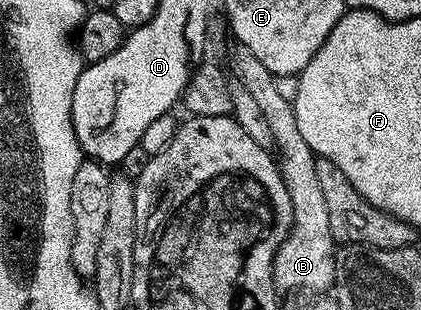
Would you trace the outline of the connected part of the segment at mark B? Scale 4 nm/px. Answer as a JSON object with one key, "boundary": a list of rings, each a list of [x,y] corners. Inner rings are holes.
{"boundary":[[[237,42],[230,44],[231,52],[227,55],[226,66],[231,66],[230,74],[236,75],[238,86],[245,89],[245,93],[249,93],[249,97],[253,97],[253,101],[257,101],[257,105],[261,108],[261,117],[265,117],[266,124],[269,125],[269,133],[271,134],[271,142],[274,150],[277,152],[277,166],[281,176],[281,182],[287,190],[287,201],[293,209],[293,221],[291,222],[291,231],[279,244],[279,252],[275,254],[273,261],[273,277],[275,278],[275,286],[279,291],[311,291],[307,293],[327,293],[334,288],[335,285],[335,261],[337,258],[337,240],[332,237],[329,229],[329,209],[325,205],[325,196],[321,194],[321,184],[317,182],[317,169],[315,168],[315,160],[317,158],[312,151],[309,141],[305,141],[305,137],[301,137],[301,129],[297,129],[297,117],[292,103],[285,101],[285,97],[281,97],[281,93],[277,93],[277,85],[275,84],[275,76],[271,74],[269,69],[265,69],[265,65],[261,65],[258,59],[250,49],[245,49],[245,45]]]}

